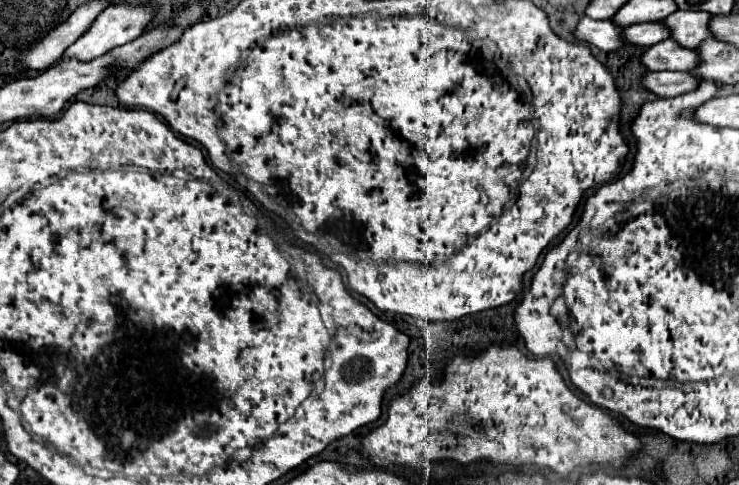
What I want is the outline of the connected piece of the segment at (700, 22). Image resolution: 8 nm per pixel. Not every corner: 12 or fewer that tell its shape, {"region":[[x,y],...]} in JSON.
{"region":[[675,11],[663,19],[671,39],[695,49],[709,39],[711,13]]}

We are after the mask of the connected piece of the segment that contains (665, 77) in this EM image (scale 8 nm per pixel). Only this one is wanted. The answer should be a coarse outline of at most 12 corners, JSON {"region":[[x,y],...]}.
{"region":[[657,71],[643,77],[643,87],[657,97],[675,97],[695,89],[689,73]]}

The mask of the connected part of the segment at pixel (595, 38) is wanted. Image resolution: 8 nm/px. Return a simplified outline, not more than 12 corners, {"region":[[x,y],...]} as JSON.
{"region":[[583,17],[573,31],[577,41],[601,51],[623,47],[613,21]]}

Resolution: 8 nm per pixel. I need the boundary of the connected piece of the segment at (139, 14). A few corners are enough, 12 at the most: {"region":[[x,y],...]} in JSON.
{"region":[[109,5],[63,57],[93,61],[139,37],[151,5]]}

